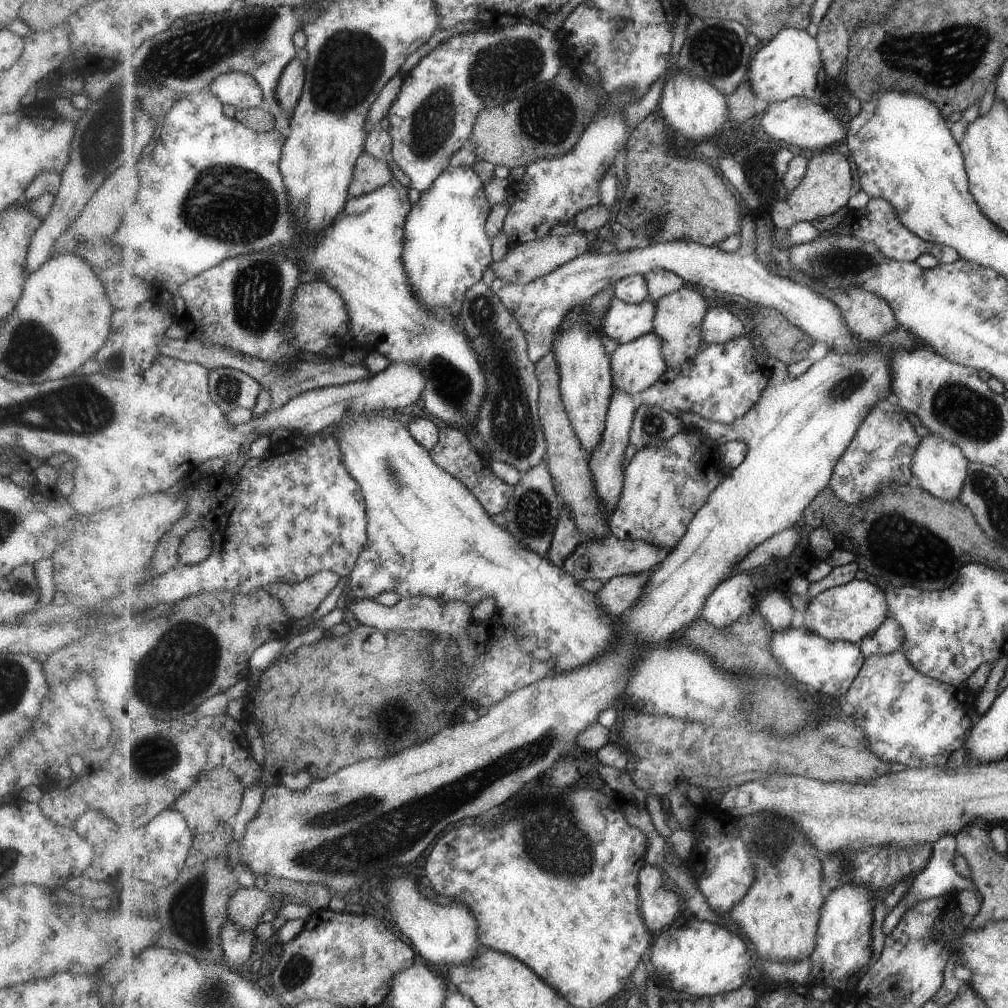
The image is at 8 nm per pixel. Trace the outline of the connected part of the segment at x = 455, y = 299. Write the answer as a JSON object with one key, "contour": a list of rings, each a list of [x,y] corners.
{"contour":[[[449,165],[444,173],[439,175],[432,187],[423,192],[409,212],[404,232],[404,265],[408,272],[408,281],[420,302],[429,307],[447,307],[455,313],[455,318],[461,320],[465,295],[468,290],[483,280],[483,274],[493,263],[493,240],[486,229],[492,204],[484,187],[485,182],[473,167]]]}

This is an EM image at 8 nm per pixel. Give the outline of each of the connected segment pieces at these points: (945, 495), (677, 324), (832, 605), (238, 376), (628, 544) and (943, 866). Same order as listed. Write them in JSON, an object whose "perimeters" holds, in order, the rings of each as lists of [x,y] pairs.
{"perimeters":[[[[929,434],[922,438],[921,444],[916,450],[912,471],[918,486],[933,493],[933,496],[939,497],[941,500],[956,501],[960,500],[965,481],[968,479],[970,464],[970,460],[959,445],[943,437]]],[[[687,285],[681,290],[653,302],[657,305],[654,332],[664,342],[664,357],[668,368],[674,369],[683,366],[690,360],[690,357],[698,352],[705,341],[703,323],[705,315],[711,310],[707,305],[707,300],[697,290]]],[[[855,578],[844,585],[825,589],[810,600],[803,625],[827,640],[858,644],[866,636],[872,635],[888,619],[887,591],[888,589],[883,590],[877,583]]],[[[230,367],[213,369],[209,380],[213,400],[225,413],[235,408],[253,410],[257,406],[259,392],[263,390],[260,381],[246,372]]],[[[611,534],[604,539],[587,539],[583,541],[575,552],[564,562],[564,569],[576,576],[578,581],[611,580],[623,575],[641,574],[645,571],[653,571],[658,564],[663,561],[663,555],[667,551],[662,551],[660,546],[647,541],[621,540]]],[[[951,834],[945,835],[944,837],[941,837],[941,840],[938,840],[933,847],[933,856],[931,857],[927,868],[916,875],[905,898],[884,918],[883,924],[881,924],[881,932],[885,938],[893,932],[894,928],[897,928],[899,921],[902,920],[907,909],[922,900],[941,896],[947,891],[955,890],[959,892],[965,890],[965,888],[973,888],[982,902],[982,895],[978,892],[974,881],[961,876],[959,871],[954,867],[954,860],[959,856],[957,837]]]]}

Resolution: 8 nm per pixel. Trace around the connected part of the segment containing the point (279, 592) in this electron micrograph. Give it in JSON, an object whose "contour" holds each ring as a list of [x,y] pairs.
{"contour":[[[321,571],[300,583],[273,583],[265,590],[274,597],[279,597],[287,612],[294,618],[310,619],[321,602],[333,593],[339,584],[340,576],[333,571]]]}

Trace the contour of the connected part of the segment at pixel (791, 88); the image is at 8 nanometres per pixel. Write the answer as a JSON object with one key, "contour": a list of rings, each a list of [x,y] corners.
{"contour":[[[793,27],[781,31],[754,54],[748,76],[753,92],[764,105],[793,97],[817,100],[829,90],[827,77],[819,41],[811,33]]]}

